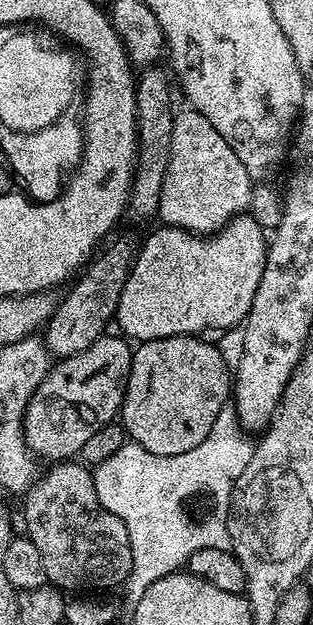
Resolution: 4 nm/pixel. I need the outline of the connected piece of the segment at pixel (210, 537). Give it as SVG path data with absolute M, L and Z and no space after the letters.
M227 407L216 415L208 439L200 447L184 451L184 455L152 455L152 451L128 443L104 463L93 466L100 503L128 527L132 571L124 586L127 602L138 601L156 579L179 572L196 551L229 546L230 500L236 479L254 454L255 442L250 437L238 422L238 414Z

